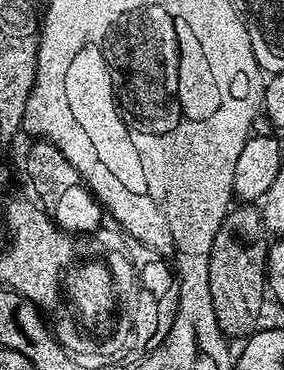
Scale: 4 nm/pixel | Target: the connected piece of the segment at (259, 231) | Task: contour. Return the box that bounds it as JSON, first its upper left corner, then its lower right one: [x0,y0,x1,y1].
[210,204,268,340]

